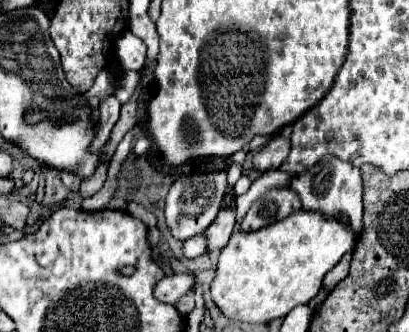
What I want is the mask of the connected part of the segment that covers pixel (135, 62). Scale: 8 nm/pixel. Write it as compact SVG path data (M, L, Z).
M128 30L116 40L116 58L124 70L140 70L146 60L146 44Z

